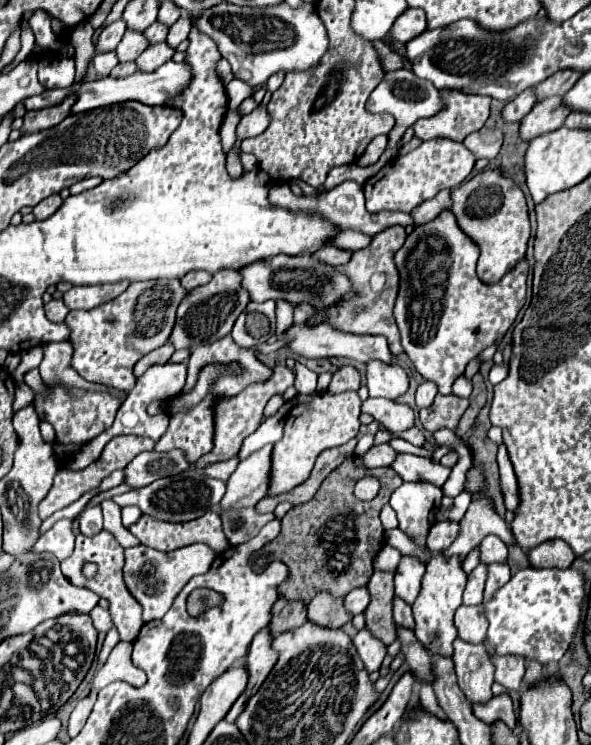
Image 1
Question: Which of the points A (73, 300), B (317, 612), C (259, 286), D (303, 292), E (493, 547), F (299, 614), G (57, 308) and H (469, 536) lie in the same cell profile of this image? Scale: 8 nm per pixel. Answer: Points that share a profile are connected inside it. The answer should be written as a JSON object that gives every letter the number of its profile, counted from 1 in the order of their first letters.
{"A":1,"B":2,"C":3,"D":3,"E":4,"F":5,"G":6,"H":7}

